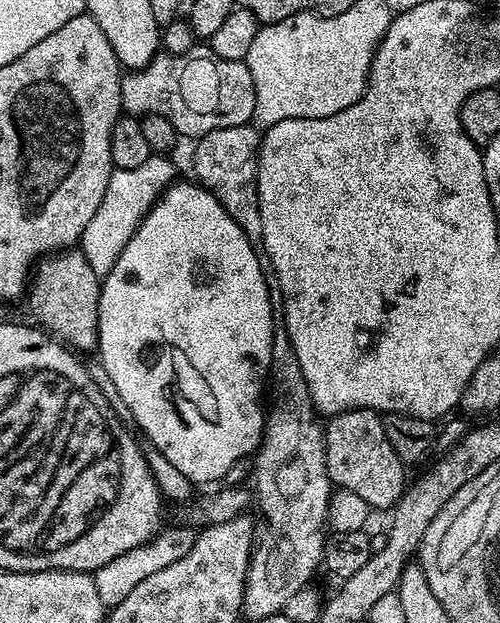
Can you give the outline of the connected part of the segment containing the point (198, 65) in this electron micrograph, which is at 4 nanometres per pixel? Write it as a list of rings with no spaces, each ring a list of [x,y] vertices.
[[[196,44],[192,50],[174,55],[167,52],[157,53],[140,70],[125,73],[121,77],[122,96],[120,104],[123,113],[128,116],[166,116],[170,124],[174,124],[177,135],[184,134],[189,140],[201,138],[206,132],[214,132],[218,128],[234,128],[247,126],[253,121],[252,113],[256,107],[254,96],[254,76],[250,76],[247,61],[222,60],[207,45]]]

